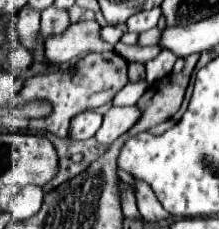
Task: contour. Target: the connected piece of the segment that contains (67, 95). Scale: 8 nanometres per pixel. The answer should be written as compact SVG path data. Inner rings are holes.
M115 51L105 53L89 53L75 61L71 71L55 71L49 75L35 75L25 81L25 103L31 101L49 101L53 111L43 119L29 119L25 127L29 129L45 129L57 137L65 137L69 129L69 121L87 109L97 109L109 103L123 87L127 85L127 61Z

